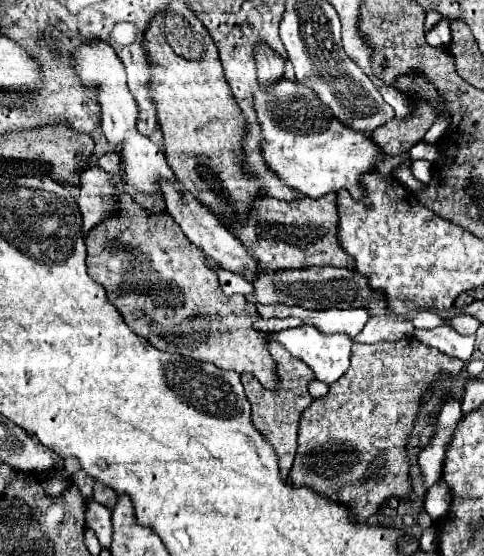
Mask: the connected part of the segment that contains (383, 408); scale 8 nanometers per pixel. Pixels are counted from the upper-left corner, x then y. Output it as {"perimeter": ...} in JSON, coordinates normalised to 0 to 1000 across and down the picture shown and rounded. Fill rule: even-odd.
{"perimeter":[[[857,606],[829,613],[787,613],[787,617],[733,617],[725,635],[725,660],[705,682],[696,682],[680,707],[663,718],[647,718],[643,732],[622,743],[618,757],[618,808],[610,833],[601,840],[597,862],[614,876],[647,876],[651,883],[671,887],[688,901],[717,905],[733,915],[733,933],[758,937],[783,919],[795,897],[804,894],[841,894],[849,883],[845,869],[845,833],[837,826],[837,797],[849,775],[870,710],[886,692],[907,678],[911,667],[948,671],[957,649],[911,635],[899,624],[886,624]]]}

